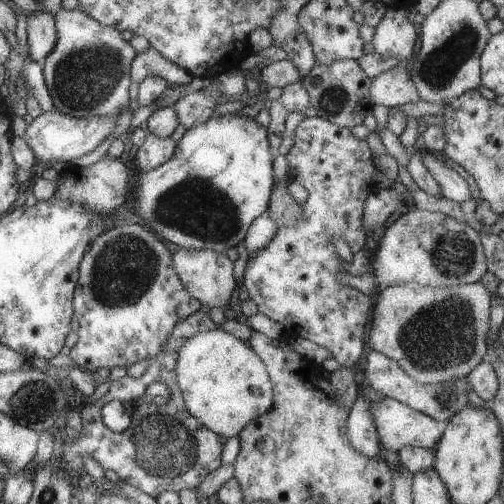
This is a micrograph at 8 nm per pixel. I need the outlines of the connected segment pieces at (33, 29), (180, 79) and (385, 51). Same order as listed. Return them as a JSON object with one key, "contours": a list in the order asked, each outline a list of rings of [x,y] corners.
{"contours":[[[[36,12],[28,16],[28,59],[39,61],[46,59],[57,42],[55,14]]],[[[152,47],[138,52],[131,65],[131,78],[134,83],[140,84],[150,76],[158,76],[170,86],[188,85],[193,80],[186,70],[173,65]]],[[[388,8],[376,26],[372,39],[375,54],[384,57],[400,58],[403,64],[412,56],[413,48],[419,39],[419,27],[408,20],[405,9]]]]}

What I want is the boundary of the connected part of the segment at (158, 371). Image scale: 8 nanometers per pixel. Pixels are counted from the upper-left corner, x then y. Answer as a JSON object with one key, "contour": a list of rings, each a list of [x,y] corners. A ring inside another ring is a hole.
{"contour":[[[197,311],[174,326],[175,330],[168,336],[164,349],[158,356],[150,359],[150,366],[142,376],[133,378],[126,375],[124,378],[111,380],[110,390],[104,396],[84,406],[80,413],[83,426],[81,437],[69,444],[64,442],[59,468],[68,472],[71,478],[76,478],[76,475],[85,472],[83,462],[79,459],[82,456],[90,456],[104,471],[114,471],[123,482],[140,488],[154,499],[157,499],[162,492],[179,493],[184,489],[198,488],[204,478],[222,465],[222,451],[228,438],[212,432],[190,414],[178,387],[176,362],[180,348],[190,336],[196,336],[198,332],[204,330],[215,330],[217,327],[208,314]],[[152,382],[162,382],[172,392],[166,404],[156,406],[154,402],[149,402],[146,388]],[[114,400],[130,402],[134,406],[131,427],[120,433],[113,432],[105,426],[100,416],[100,410]]]}

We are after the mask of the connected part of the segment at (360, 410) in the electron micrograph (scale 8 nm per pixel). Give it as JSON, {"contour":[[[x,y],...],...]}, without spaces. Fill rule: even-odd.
{"contour":[[[364,395],[356,398],[346,422],[348,440],[354,450],[358,450],[366,458],[376,458],[381,455],[381,444],[374,416],[370,412],[370,401]]]}

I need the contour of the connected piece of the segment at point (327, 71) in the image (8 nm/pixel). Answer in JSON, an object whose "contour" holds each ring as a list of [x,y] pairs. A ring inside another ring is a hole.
{"contour":[[[336,60],[330,66],[316,62],[316,66],[312,66],[312,70],[302,77],[301,82],[318,117],[336,126],[351,131],[355,126],[362,125],[364,119],[373,112],[374,105],[370,92],[372,79],[366,76],[356,60]]]}

